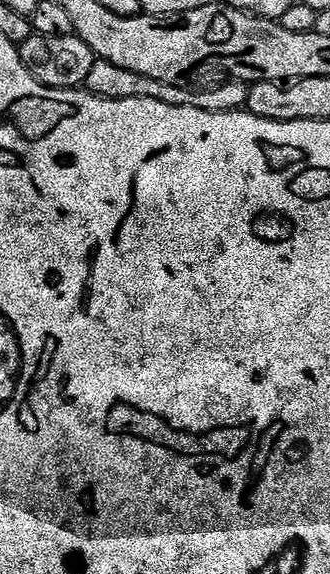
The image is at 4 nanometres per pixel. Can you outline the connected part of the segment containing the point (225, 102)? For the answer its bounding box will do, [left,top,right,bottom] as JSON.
[84,60,249,113]

